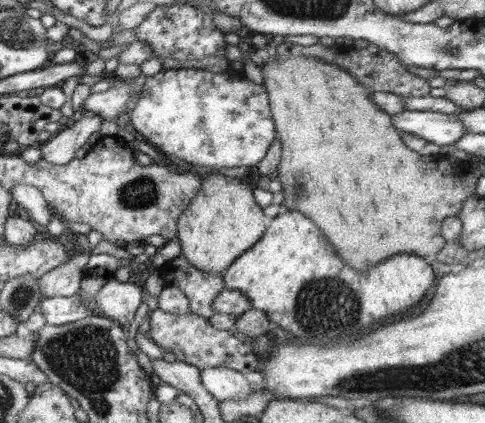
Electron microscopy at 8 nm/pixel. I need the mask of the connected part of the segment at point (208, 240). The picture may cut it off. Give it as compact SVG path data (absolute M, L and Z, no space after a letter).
M219 172L203 179L202 188L191 203L192 206L187 206L188 214L178 220L180 255L198 270L210 274L223 274L236 258L263 237L271 222L263 208L254 201L248 183Z

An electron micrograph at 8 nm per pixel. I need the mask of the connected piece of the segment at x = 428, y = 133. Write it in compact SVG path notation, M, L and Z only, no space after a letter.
M404 109L401 113L391 115L391 118L401 133L414 134L438 146L453 144L467 132L454 114Z

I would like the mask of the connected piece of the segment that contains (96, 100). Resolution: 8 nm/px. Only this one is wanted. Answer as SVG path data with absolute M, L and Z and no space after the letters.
M133 80L121 81L120 86L111 87L100 94L90 94L82 103L82 112L98 114L102 119L111 119L126 110L126 103L133 96Z

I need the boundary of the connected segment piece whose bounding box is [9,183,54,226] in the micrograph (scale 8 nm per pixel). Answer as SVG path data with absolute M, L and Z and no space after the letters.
M20 183L14 185L9 191L13 199L16 200L16 204L19 204L21 208L25 208L31 218L41 226L48 226L50 217L54 214L50 210L47 199L44 198L38 188L31 184Z

